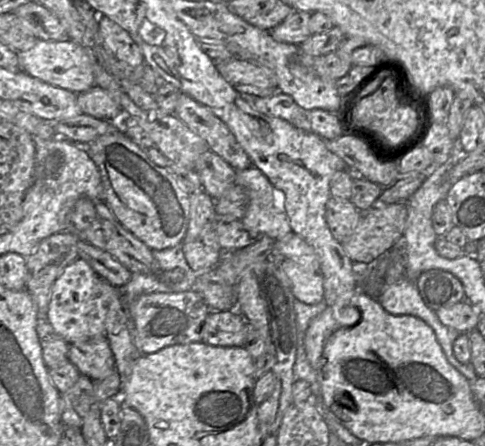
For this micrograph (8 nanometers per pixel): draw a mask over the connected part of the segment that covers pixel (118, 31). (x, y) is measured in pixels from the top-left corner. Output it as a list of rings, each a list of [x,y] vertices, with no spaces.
[[[98,16],[98,20],[103,44],[117,59],[131,66],[145,63],[139,45],[124,28],[106,16]]]

